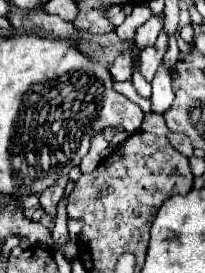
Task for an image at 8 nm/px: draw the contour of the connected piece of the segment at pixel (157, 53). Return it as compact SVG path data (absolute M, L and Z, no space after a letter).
M163 29L163 31L159 33L157 43L155 43L153 47L141 49L141 53L139 53L141 73L143 73L143 77L145 77L147 81L151 81L153 75L155 75L155 71L159 69L159 65L161 65L161 61L163 61L163 55L165 55L165 51L167 51L167 41L169 41L169 35L167 35L167 31Z

